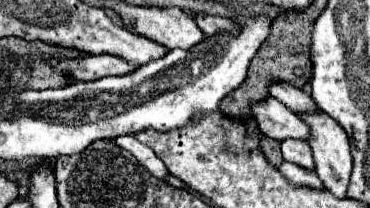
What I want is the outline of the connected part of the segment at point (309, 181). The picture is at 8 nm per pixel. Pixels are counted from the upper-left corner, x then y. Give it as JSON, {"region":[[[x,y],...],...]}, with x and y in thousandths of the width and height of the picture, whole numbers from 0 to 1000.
{"region":[[[768,774],[757,793],[757,832],[768,841],[768,861],[795,889],[795,899],[832,899],[832,909],[854,909],[854,918],[876,918],[876,889],[870,870],[859,861],[854,832],[832,832],[832,822],[816,822],[816,803],[795,793],[795,784],[778,784]]]}

